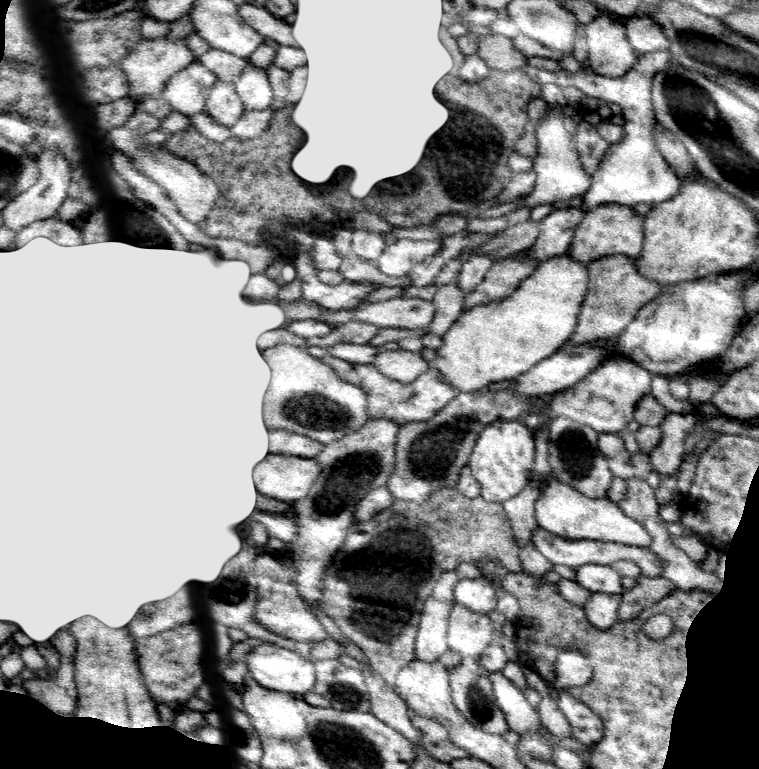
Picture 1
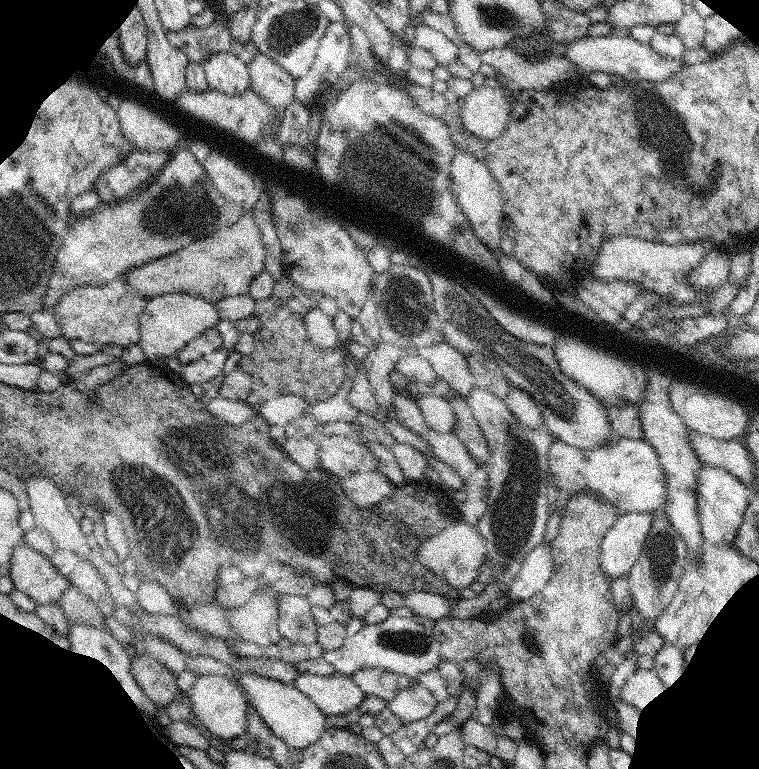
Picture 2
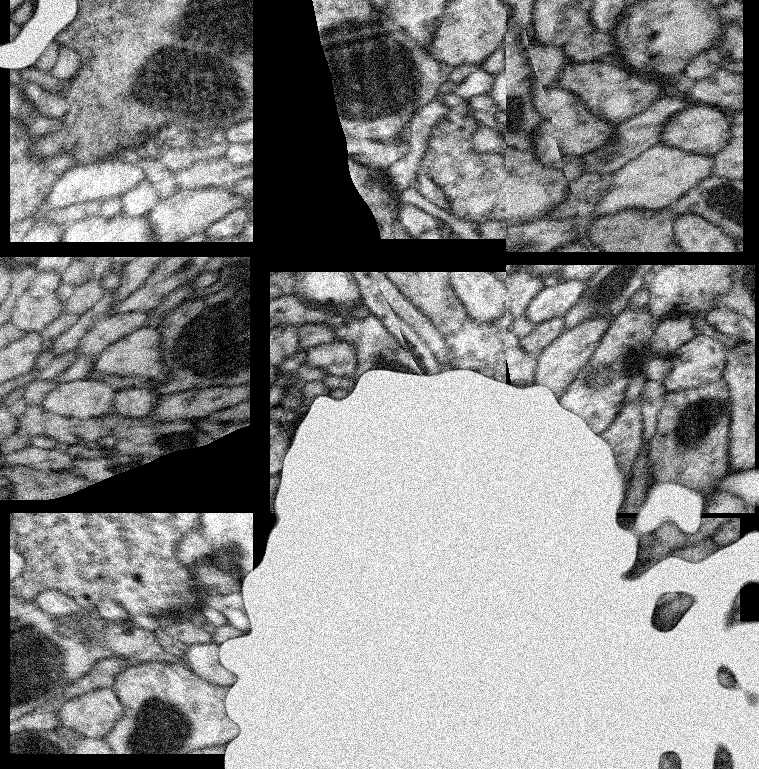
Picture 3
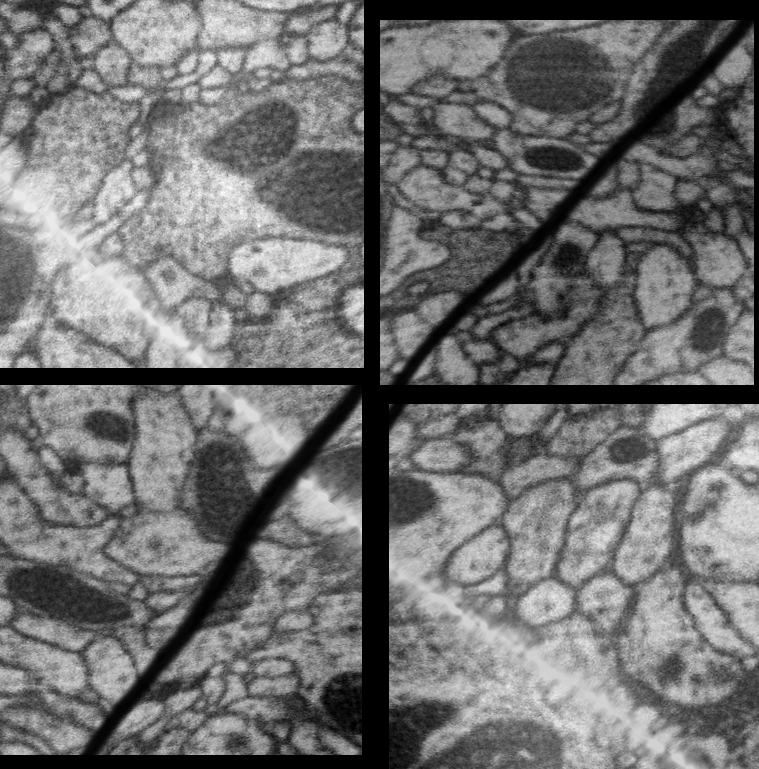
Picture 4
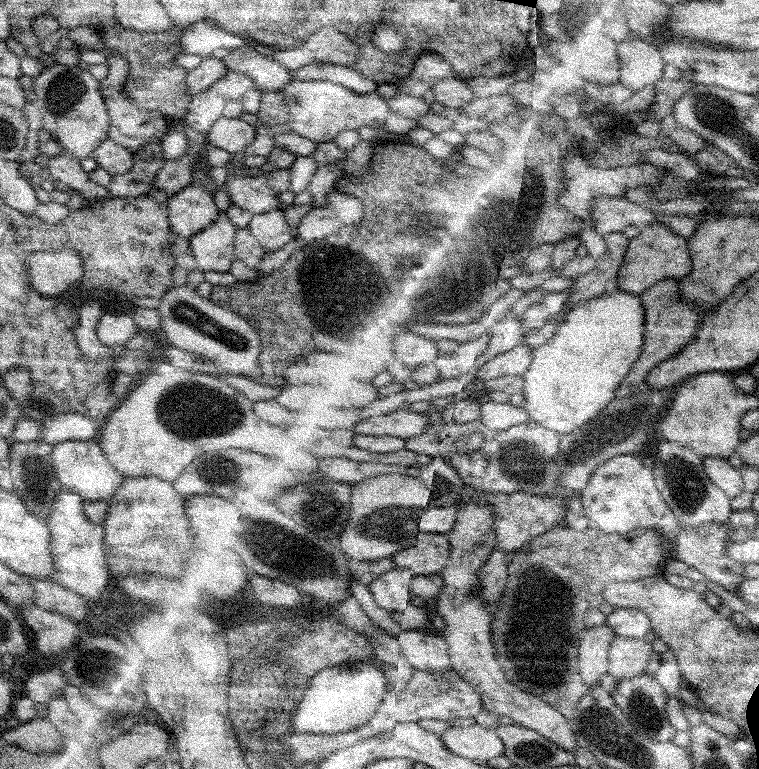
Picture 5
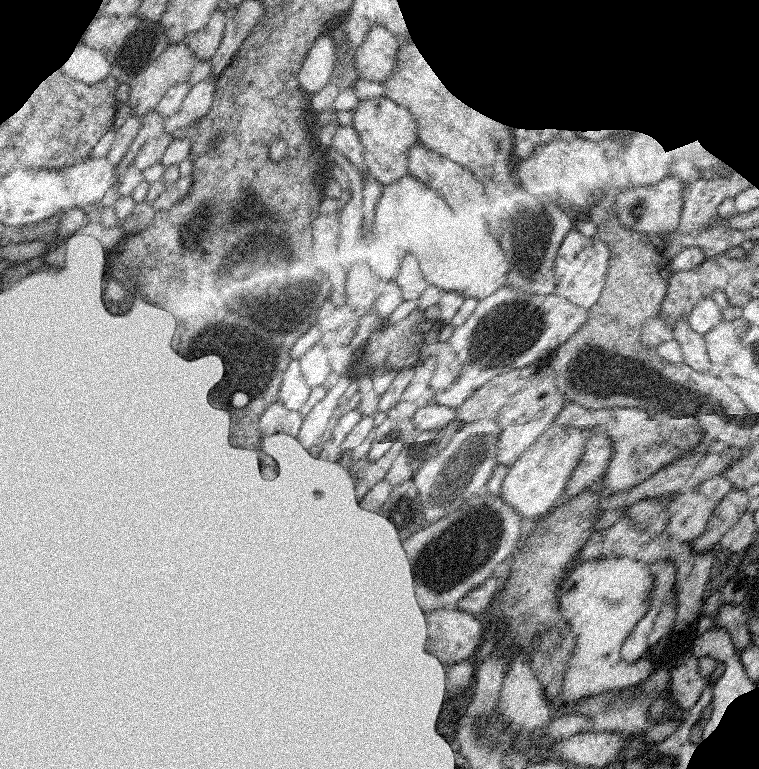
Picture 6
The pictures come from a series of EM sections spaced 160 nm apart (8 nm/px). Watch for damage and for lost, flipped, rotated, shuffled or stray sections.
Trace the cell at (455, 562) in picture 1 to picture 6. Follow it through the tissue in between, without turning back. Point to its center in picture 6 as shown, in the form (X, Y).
(604, 366)

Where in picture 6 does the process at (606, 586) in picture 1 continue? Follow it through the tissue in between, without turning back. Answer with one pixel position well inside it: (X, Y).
(754, 196)

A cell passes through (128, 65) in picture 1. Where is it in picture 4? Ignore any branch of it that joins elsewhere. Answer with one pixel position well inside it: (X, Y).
(456, 120)

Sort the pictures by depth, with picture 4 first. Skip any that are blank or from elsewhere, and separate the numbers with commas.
4, 3, 2, 6, 5, 1

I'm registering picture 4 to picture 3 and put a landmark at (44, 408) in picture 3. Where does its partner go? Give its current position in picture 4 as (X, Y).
(386, 78)

